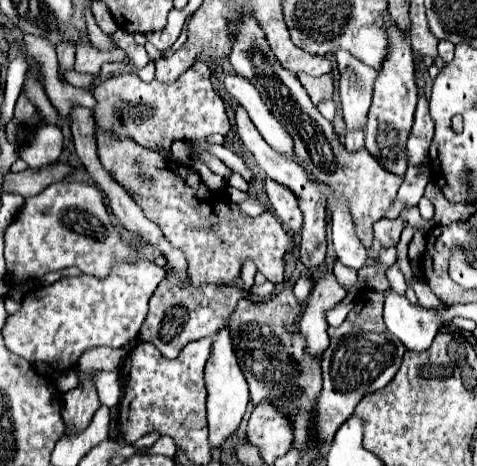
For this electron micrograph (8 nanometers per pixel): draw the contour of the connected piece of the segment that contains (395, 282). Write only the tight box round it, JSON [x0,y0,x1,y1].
[387,265,407,294]

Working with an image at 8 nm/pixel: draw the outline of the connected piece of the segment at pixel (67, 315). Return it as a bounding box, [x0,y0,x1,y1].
[3,260,165,372]

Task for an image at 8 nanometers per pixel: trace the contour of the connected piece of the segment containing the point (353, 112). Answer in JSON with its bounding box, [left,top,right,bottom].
[335,50,377,132]

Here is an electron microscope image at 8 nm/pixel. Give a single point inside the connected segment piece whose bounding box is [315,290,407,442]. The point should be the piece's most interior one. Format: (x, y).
(361, 359)

